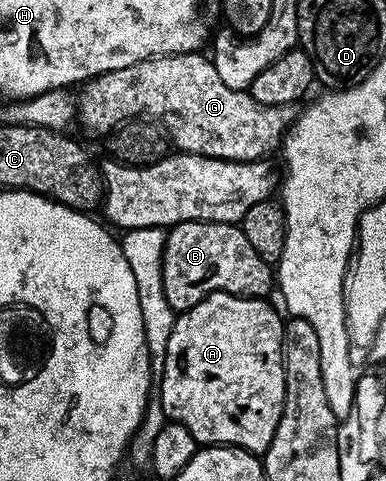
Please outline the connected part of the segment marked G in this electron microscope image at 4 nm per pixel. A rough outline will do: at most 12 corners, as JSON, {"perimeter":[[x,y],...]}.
{"perimeter":[[207,54],[163,55],[88,80],[78,127],[140,116],[177,152],[271,156],[296,103],[230,89]]}

